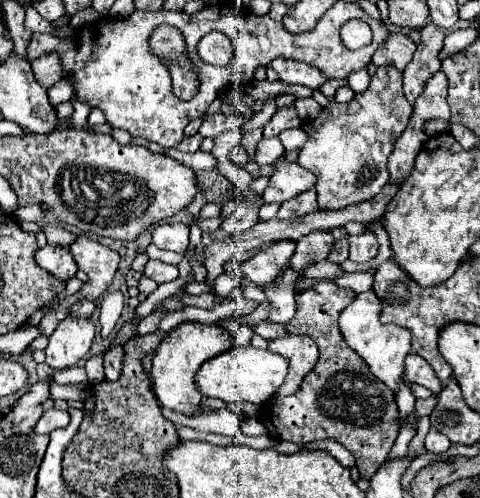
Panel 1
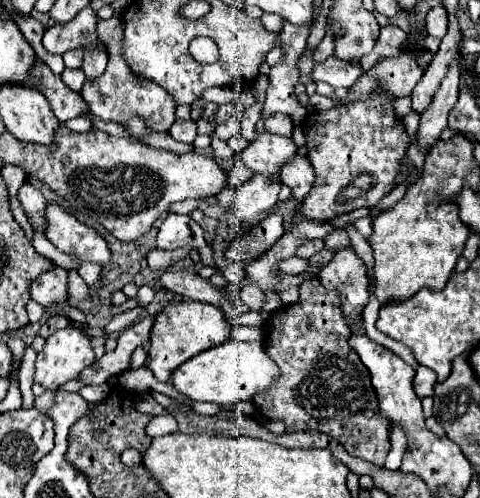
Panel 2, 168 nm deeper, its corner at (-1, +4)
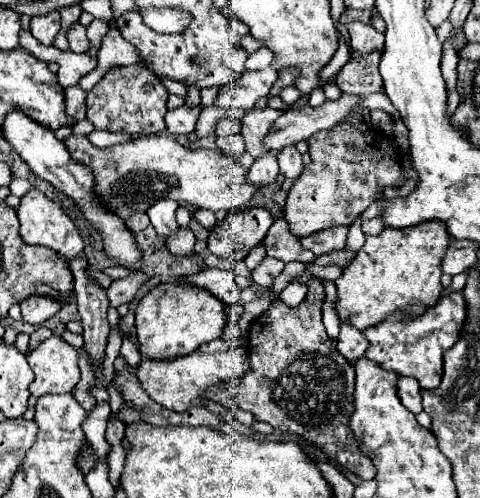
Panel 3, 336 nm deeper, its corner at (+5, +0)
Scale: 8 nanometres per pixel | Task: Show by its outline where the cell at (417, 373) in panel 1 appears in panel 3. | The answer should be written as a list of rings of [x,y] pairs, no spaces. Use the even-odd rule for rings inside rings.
[[[400,378],[396,382],[398,388],[398,398],[400,402],[412,412],[412,414],[420,414],[422,412],[422,400],[420,400],[420,386],[416,384],[416,380],[408,380],[408,378]]]

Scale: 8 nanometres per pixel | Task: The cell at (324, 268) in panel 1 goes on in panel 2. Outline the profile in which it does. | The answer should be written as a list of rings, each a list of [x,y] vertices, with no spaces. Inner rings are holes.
[[[292,256],[282,262],[282,272],[286,272],[286,274],[304,274],[308,268],[310,268],[310,262],[302,260],[298,256]]]

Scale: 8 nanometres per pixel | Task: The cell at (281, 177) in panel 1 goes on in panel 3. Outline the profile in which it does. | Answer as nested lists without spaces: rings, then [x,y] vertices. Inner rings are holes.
[[[252,108],[240,120],[242,136],[244,136],[244,142],[246,142],[246,152],[250,152],[254,158],[266,152],[262,140],[268,134],[268,128],[272,126],[272,122],[280,114],[282,114],[282,110],[274,110],[274,108],[264,108],[264,110]]]

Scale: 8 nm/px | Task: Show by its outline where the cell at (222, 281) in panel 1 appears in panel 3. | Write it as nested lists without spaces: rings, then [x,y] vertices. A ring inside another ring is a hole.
[[[160,198],[160,200],[156,200],[156,204],[152,204],[146,210],[146,214],[162,242],[166,236],[170,236],[176,230],[176,208],[178,208],[178,204],[174,200]]]

